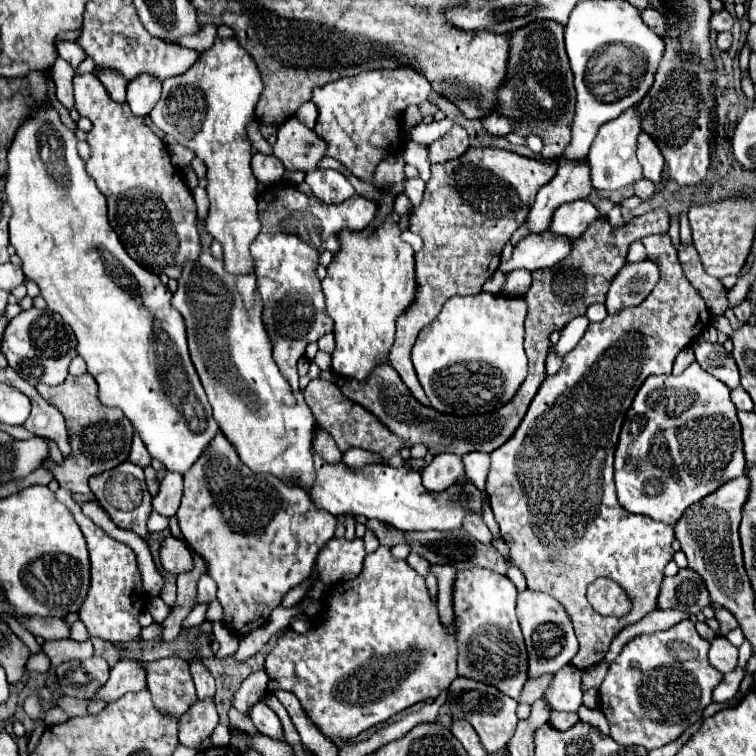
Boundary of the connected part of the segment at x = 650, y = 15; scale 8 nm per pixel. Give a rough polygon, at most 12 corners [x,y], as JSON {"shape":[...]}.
{"shape":[[652,7],[640,9],[642,21],[658,35],[664,33],[664,19]]}

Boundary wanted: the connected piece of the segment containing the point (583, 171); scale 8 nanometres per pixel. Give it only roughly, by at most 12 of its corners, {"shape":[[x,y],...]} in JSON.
{"shape":[[586,159],[558,161],[530,209],[532,233],[544,233],[554,207],[590,193]]}

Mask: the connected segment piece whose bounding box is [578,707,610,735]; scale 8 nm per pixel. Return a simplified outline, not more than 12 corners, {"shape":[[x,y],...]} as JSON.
{"shape":[[580,707],[580,721],[594,725],[608,735],[608,719],[600,709]]}

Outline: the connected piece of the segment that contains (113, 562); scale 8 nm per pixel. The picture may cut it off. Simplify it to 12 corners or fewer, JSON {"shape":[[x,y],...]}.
{"shape":[[66,489],[92,583],[80,609],[90,637],[140,641],[145,608],[134,551],[94,525]]}

